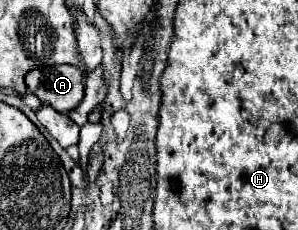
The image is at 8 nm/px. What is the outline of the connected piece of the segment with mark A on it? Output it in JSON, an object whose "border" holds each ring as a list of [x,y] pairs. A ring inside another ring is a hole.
{"border":[[[51,65],[43,69],[33,69],[27,77],[27,87],[41,103],[51,105],[59,113],[69,113],[75,109],[85,91],[83,71],[75,65]]]}

